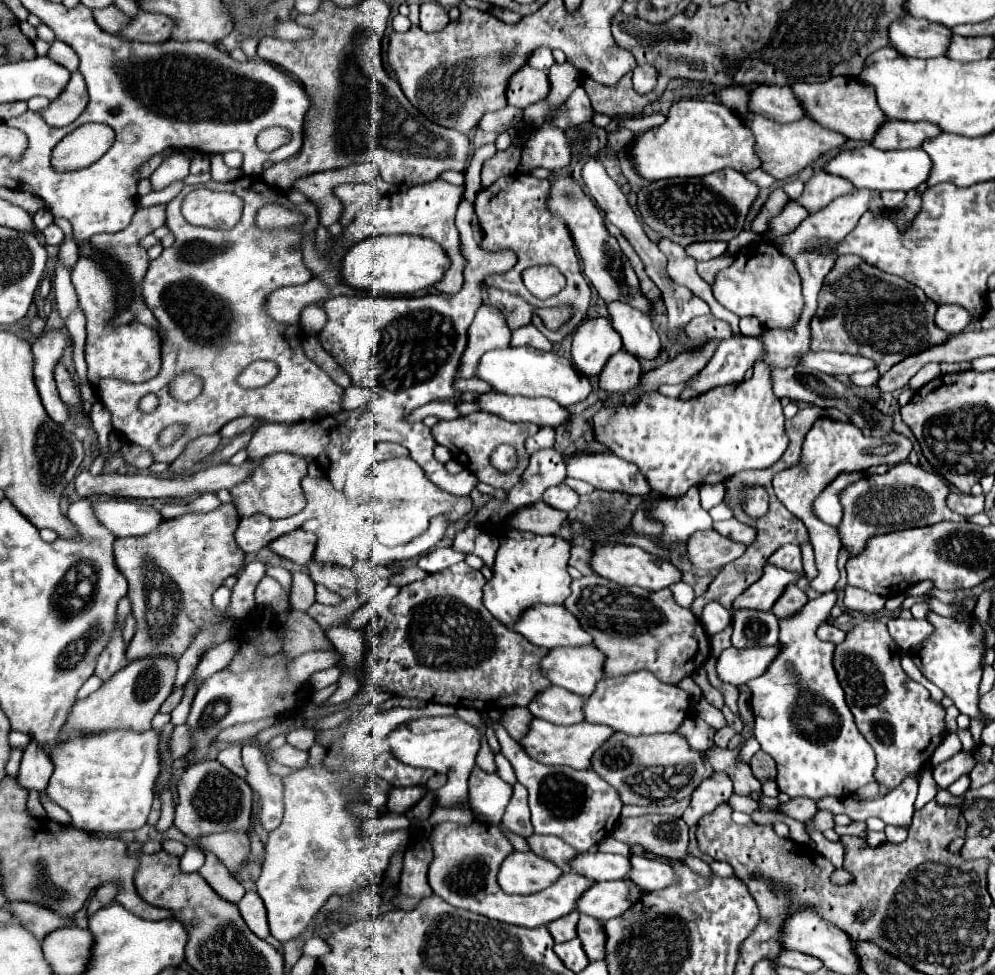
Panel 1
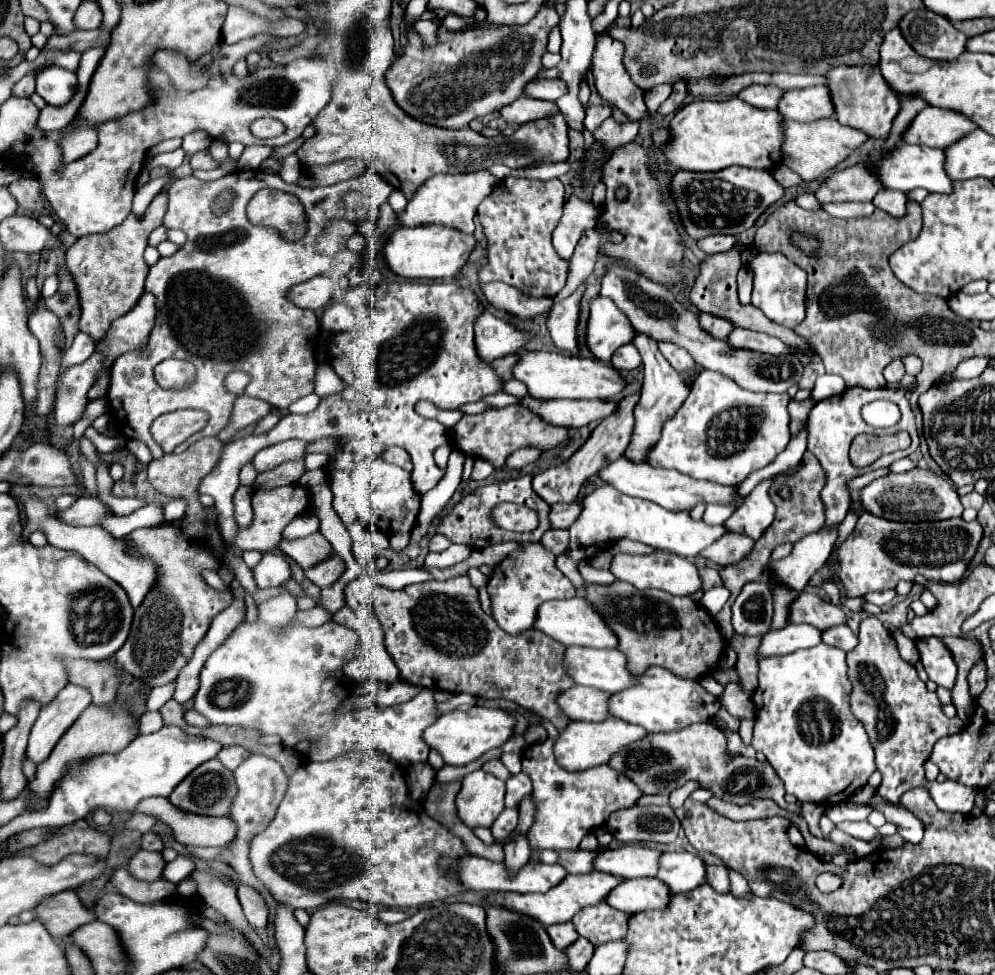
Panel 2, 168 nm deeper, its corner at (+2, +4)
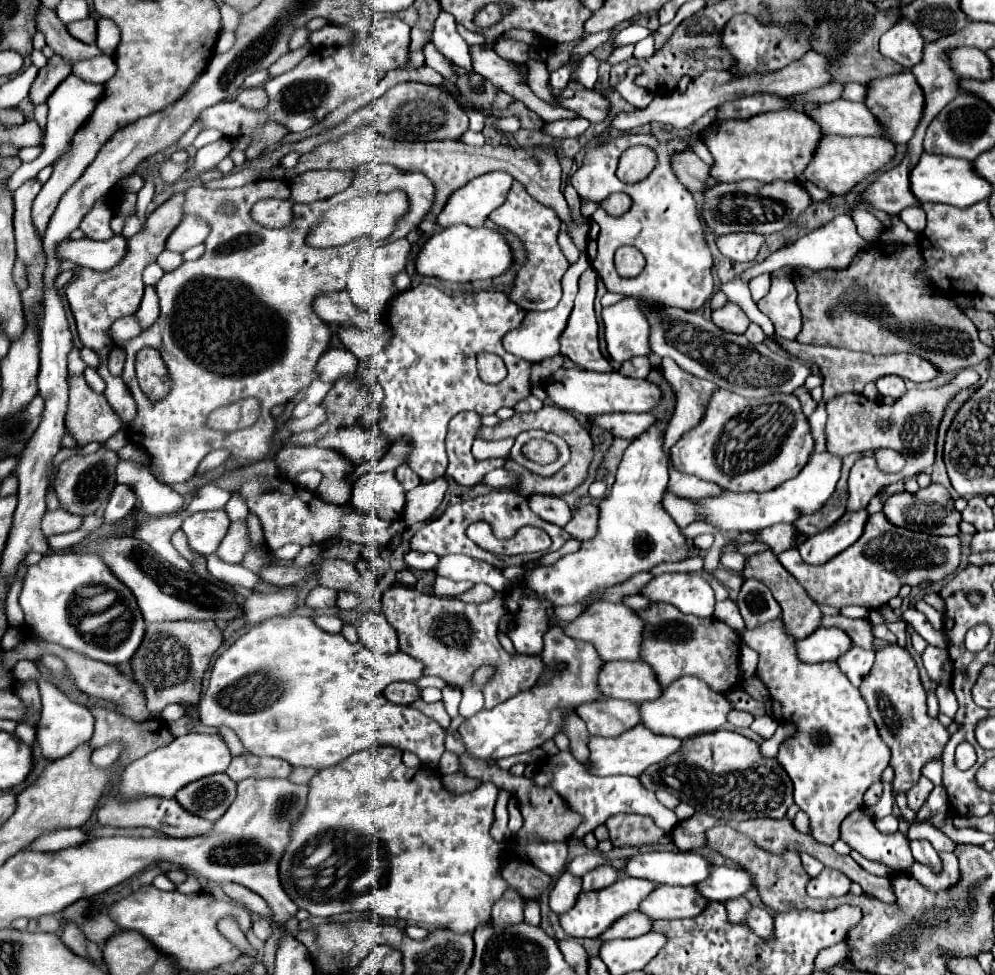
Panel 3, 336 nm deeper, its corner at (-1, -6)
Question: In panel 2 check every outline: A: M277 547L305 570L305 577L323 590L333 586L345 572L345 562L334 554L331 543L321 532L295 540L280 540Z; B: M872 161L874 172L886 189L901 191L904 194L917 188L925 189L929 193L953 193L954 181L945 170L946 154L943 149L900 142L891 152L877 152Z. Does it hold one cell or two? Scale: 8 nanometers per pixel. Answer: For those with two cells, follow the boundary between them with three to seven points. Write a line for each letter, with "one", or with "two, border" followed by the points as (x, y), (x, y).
A: two, border (334, 555), (316, 563), (305, 571)
B: one

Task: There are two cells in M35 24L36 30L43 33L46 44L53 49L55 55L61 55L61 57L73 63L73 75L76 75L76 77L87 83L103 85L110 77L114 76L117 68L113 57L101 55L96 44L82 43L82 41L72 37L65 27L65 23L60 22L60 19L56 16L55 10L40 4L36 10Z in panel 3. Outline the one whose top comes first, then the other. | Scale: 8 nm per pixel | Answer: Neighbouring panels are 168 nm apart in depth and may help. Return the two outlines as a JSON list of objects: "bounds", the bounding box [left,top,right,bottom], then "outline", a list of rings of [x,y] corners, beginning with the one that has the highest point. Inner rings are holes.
[{"bounds":[35,4,101,64],"outline":[[[40,4],[36,10],[35,24],[36,30],[43,33],[46,44],[53,49],[55,55],[61,55],[73,64],[101,54],[96,44],[82,43],[72,37],[65,23],[60,22],[55,10],[49,7]]]},{"bounds":[73,54,116,85],"outline":[[[100,54],[92,59],[77,61],[73,64],[73,75],[84,82],[103,85],[114,76],[116,69],[113,57]]]}]

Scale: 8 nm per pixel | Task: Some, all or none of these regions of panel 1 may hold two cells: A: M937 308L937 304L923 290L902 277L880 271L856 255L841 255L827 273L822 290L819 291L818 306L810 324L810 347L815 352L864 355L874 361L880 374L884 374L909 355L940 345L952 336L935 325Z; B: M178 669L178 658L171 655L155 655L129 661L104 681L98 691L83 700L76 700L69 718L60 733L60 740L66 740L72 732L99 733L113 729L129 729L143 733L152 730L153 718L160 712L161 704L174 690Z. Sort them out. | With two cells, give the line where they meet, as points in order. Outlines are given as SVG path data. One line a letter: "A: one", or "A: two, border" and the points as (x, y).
A: one
B: one

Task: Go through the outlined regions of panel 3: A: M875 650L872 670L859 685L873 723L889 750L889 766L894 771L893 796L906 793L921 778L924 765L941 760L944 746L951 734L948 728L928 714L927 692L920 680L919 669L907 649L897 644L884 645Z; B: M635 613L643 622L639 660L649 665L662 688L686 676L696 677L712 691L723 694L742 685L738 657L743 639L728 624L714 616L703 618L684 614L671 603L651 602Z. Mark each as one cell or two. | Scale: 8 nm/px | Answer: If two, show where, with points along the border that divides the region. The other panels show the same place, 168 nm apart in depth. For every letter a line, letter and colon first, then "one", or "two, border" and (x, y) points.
A: one
B: one

